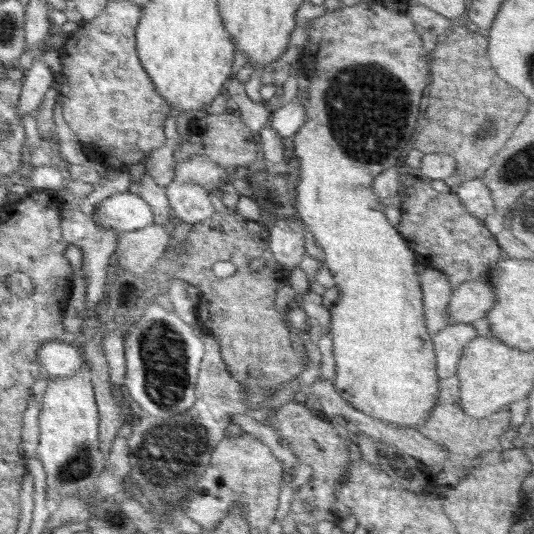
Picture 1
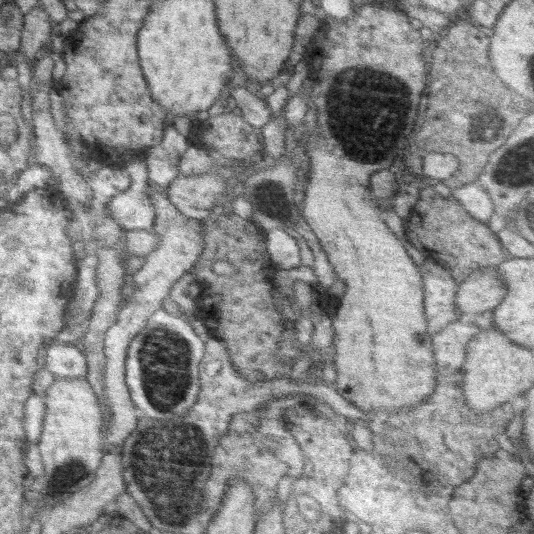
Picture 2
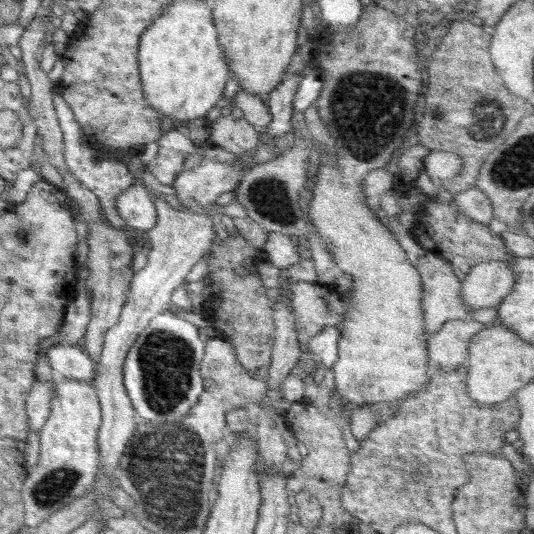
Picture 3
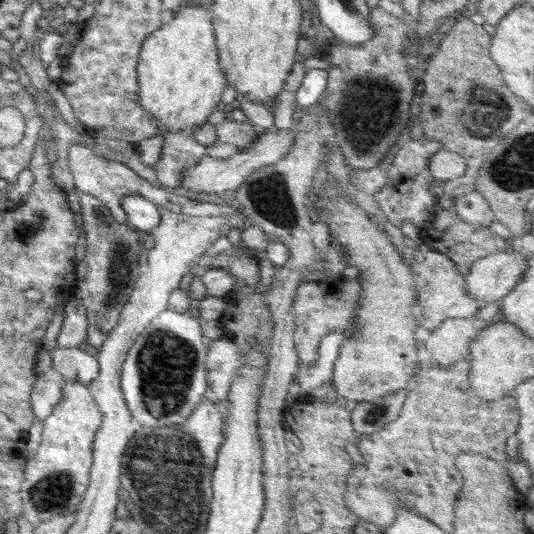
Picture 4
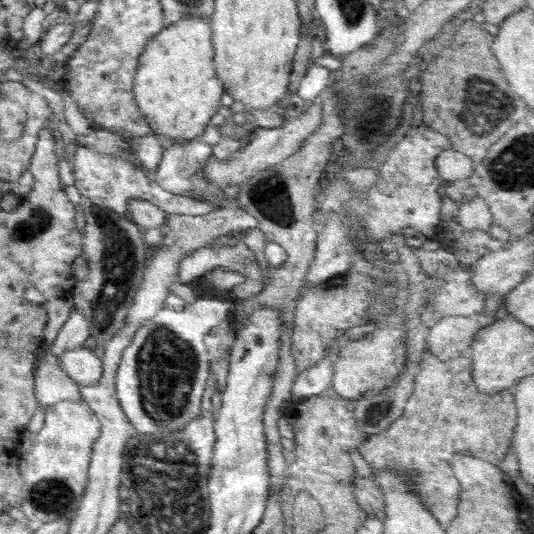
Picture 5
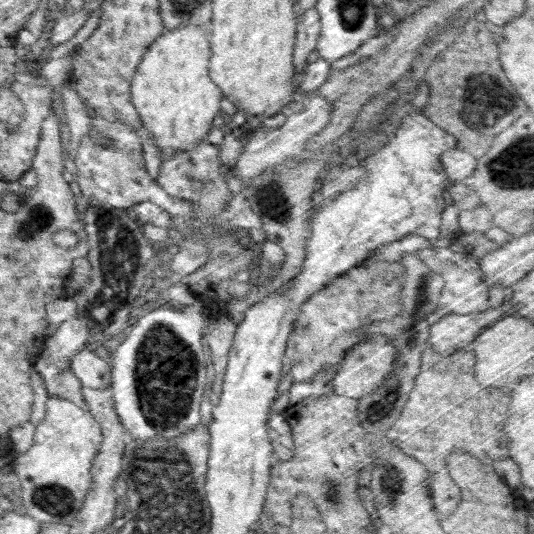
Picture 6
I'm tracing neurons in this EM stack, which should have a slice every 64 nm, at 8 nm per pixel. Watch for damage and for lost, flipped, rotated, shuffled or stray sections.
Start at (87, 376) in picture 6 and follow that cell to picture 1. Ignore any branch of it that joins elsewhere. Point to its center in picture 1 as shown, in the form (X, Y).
(59, 357)

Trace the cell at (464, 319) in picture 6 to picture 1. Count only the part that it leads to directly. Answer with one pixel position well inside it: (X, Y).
(449, 344)

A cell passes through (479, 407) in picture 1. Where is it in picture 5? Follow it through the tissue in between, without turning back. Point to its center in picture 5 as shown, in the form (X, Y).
(501, 355)

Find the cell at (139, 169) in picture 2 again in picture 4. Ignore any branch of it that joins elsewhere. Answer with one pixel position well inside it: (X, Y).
(143, 214)

